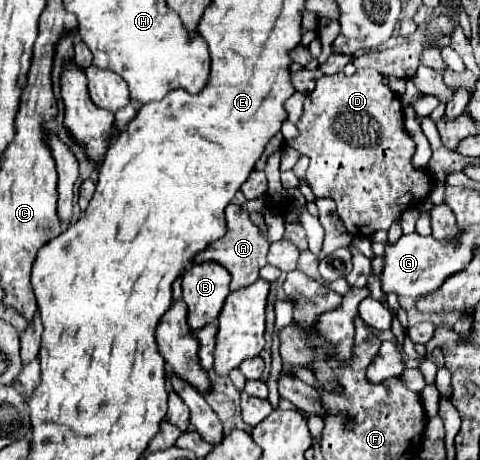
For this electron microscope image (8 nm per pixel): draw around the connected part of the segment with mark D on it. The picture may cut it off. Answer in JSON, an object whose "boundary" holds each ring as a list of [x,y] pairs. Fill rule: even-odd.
{"boundary":[[[358,69],[354,75],[328,75],[316,83],[316,89],[306,95],[304,113],[300,117],[298,137],[286,141],[310,159],[306,181],[316,197],[330,197],[336,201],[336,211],[350,235],[370,237],[378,229],[390,229],[392,221],[406,209],[418,207],[430,193],[432,181],[426,169],[416,169],[410,163],[414,141],[404,135],[402,107],[396,95],[382,85],[382,75],[376,69]]]}

